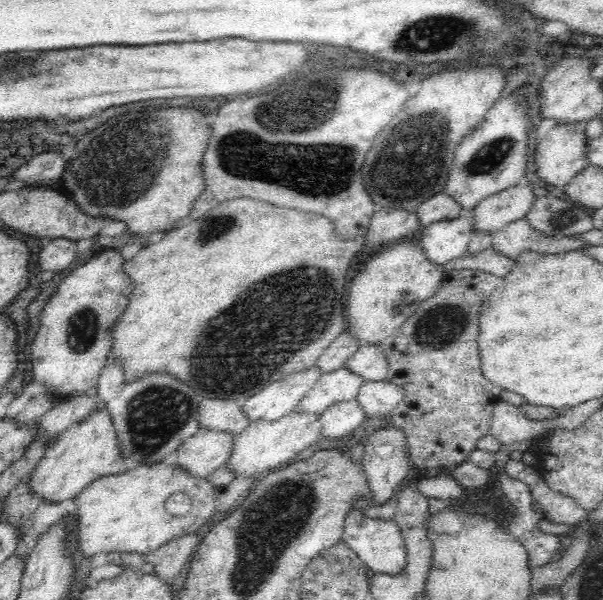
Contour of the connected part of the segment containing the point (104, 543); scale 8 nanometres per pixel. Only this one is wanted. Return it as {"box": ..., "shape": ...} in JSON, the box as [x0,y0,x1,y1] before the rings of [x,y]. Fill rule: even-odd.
{"box":[72,463,219,558],"shape":[[[150,463],[150,465],[138,465],[134,469],[128,469],[121,474],[108,475],[95,480],[87,489],[84,489],[72,501],[76,504],[76,515],[78,527],[76,535],[82,555],[86,558],[102,552],[119,553],[132,552],[148,554],[162,547],[172,538],[197,532],[207,520],[216,513],[216,499],[219,491],[208,479],[197,477],[185,471],[178,463],[166,465],[166,463]],[[174,493],[186,494],[190,498],[190,511],[184,517],[173,517],[166,510],[166,499]]]}

